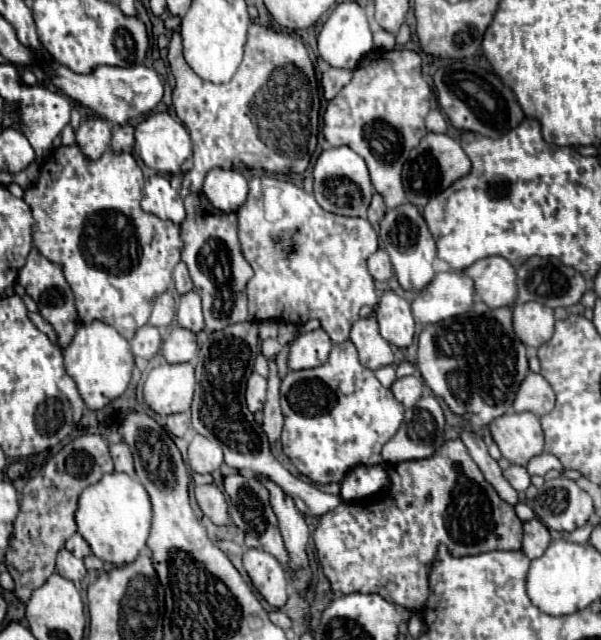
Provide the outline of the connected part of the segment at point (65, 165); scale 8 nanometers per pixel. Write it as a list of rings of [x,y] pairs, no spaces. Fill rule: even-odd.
[[[73,144],[59,146],[53,152],[51,162],[41,168],[37,182],[27,188],[23,196],[35,218],[33,242],[43,256],[63,266],[81,322],[107,322],[109,326],[115,326],[115,330],[119,330],[119,334],[123,334],[127,340],[133,338],[137,328],[147,324],[155,296],[169,290],[173,282],[173,270],[179,264],[183,250],[179,224],[159,220],[157,216],[141,210],[139,202],[143,182],[143,172],[131,152],[117,154],[107,148],[99,160],[89,160],[83,156],[81,148]]]

